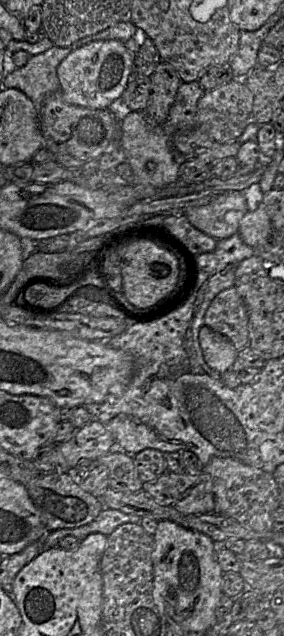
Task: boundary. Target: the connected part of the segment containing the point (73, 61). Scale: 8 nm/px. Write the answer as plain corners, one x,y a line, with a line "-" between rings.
118,40
93,41
72,51
56,70
63,100
89,109
107,109
125,91
133,72
135,55

